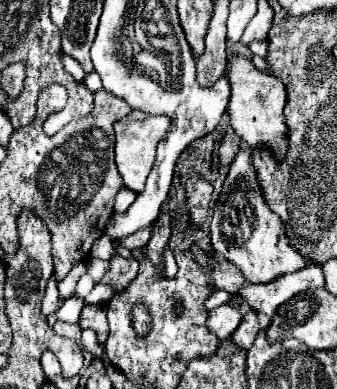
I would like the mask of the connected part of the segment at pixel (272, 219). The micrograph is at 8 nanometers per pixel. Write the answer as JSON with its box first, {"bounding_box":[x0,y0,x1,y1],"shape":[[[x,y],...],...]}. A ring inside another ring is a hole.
{"bounding_box":[210,147,306,283],"shape":[[[240,147],[230,171],[224,179],[220,199],[216,201],[210,221],[210,239],[216,253],[222,253],[230,263],[240,267],[250,283],[268,283],[282,273],[298,271],[306,267],[304,257],[290,245],[282,219],[270,211],[262,197],[262,187],[250,165],[250,149]]]}

